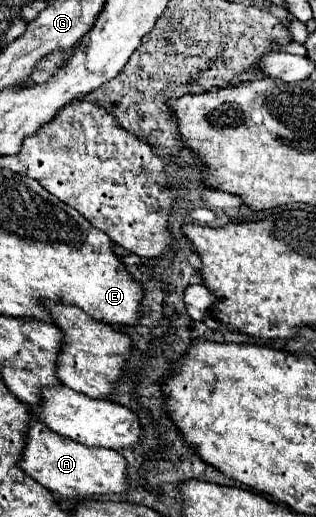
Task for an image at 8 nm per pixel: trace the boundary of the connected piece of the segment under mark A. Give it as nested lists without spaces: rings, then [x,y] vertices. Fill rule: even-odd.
[[[35,417],[29,421],[27,427],[29,429],[25,433],[25,447],[19,459],[19,467],[51,493],[71,499],[91,499],[105,493],[123,493],[127,489],[127,465],[123,455],[119,455],[117,451],[103,447],[85,447],[81,443],[65,439],[55,431],[47,429]]]

